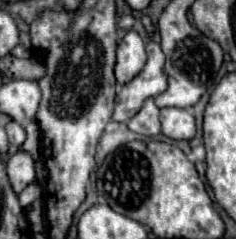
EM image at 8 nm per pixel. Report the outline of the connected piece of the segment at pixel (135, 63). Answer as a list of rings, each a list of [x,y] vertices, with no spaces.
[[[130,30],[124,40],[118,44],[118,62],[116,62],[116,80],[120,86],[130,82],[146,64],[144,40],[138,32]]]

